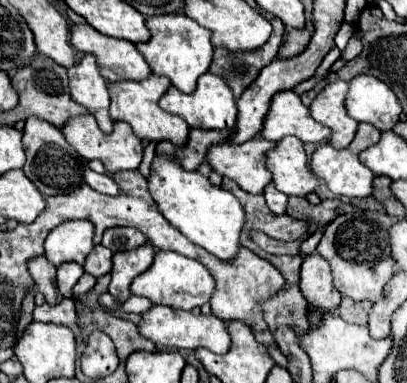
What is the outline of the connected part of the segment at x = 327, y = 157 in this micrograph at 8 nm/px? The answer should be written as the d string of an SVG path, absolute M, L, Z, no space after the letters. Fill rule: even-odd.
M360 124L358 126L358 132L354 136L354 140L350 142L350 146L346 146L344 150L336 150L332 148L330 144L320 144L316 148L316 152L312 154L312 162L310 162L310 168L312 172L326 182L328 190L336 196L348 196L348 198L366 198L372 194L372 180L374 180L374 174L370 168L366 166L360 166L360 160L358 160L358 154L366 148L370 148L372 144L376 144L380 140L380 130L374 130L372 124Z

